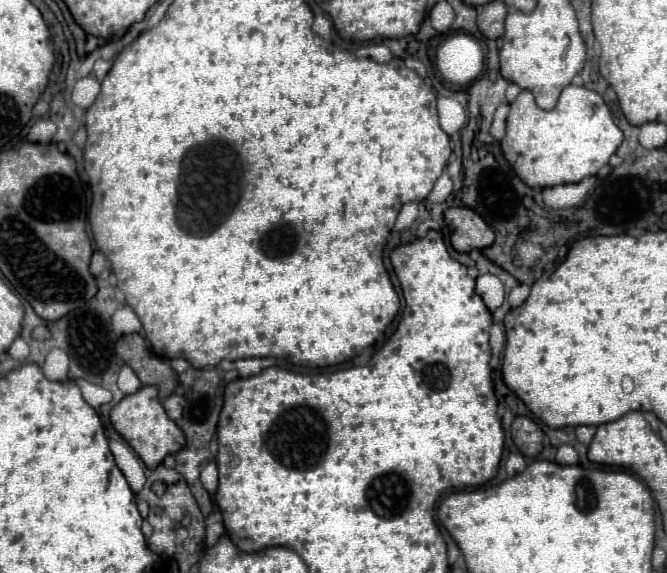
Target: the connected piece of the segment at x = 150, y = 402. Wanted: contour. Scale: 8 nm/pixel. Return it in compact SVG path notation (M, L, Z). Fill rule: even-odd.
M153 385L141 387L137 393L127 395L123 401L119 401L111 409L111 423L119 431L119 435L135 449L135 453L143 459L143 463L149 469L155 469L157 465L163 463L163 459L167 455L177 453L177 451L181 451L185 447L183 431L177 427L175 421L171 421L167 417L163 405L159 403L157 387L153 387Z

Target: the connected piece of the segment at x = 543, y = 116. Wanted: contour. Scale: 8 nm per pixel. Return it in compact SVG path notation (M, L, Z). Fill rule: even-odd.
M567 85L561 93L557 107L551 111L537 107L533 95L529 91L521 91L519 97L511 103L511 113L506 122L506 134L501 141L501 149L505 159L515 169L515 173L523 179L523 183L527 183L529 187L553 187L563 183L579 183L589 175L597 175L597 171L617 151L621 141L623 141L623 133L613 123L611 111L603 101L603 97L591 89Z

